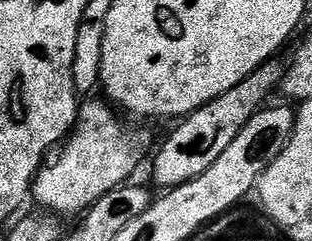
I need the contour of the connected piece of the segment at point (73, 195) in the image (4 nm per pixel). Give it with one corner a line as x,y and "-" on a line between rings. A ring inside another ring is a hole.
95,99
80,104
79,120
62,146
63,154
56,161
48,160
35,177
33,201
35,197
36,206
52,215
82,214
90,209
118,185
128,184
143,157
138,139
123,126
120,114
106,100
91,100

